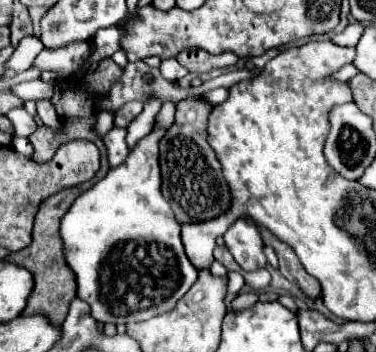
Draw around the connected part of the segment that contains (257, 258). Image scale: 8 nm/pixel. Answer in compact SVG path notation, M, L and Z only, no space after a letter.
M244 219L234 221L224 233L224 241L232 257L244 271L256 271L266 267L266 257L262 253L264 243L254 225L246 223Z

